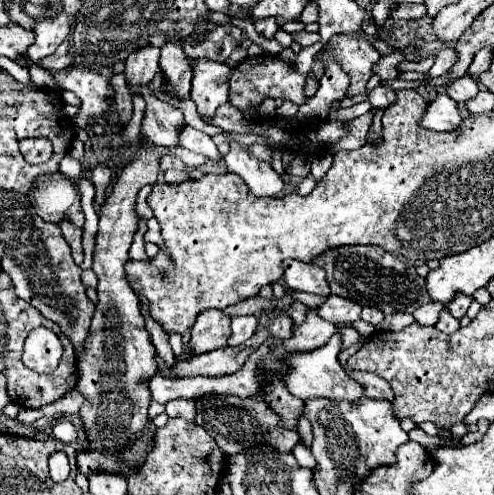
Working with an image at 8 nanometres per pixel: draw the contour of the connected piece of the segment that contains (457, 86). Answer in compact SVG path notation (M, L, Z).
M466 74L466 76L458 78L454 84L450 84L446 94L456 102L466 102L478 94L478 84Z

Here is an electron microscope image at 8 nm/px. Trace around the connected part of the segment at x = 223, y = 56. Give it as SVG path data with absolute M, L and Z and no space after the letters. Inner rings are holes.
M216 26L206 40L200 44L194 44L194 36L184 40L184 52L190 58L210 58L216 62L226 62L228 56L240 46L242 42L242 30L238 26Z

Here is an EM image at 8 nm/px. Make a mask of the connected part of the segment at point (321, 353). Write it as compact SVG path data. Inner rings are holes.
M336 324L336 332L332 336L330 342L326 342L322 348L316 348L316 350L310 350L310 352L298 352L298 354L290 354L286 358L286 364L288 364L288 372L284 376L284 386L288 388L290 394L294 394L296 398L314 398L314 396L326 396L330 400L346 400L346 402L358 402L364 394L362 386L352 380L344 370L342 366L338 364L338 350L342 348L342 334L340 330L344 328L344 324Z

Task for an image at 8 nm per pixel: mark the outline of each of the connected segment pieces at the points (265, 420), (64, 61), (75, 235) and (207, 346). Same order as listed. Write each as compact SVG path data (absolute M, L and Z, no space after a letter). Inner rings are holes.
M202 396L202 400L196 400L194 404L196 404L194 422L202 426L214 440L218 440L218 446L226 456L232 456L236 452L260 444L270 444L280 452L290 452L300 440L296 430L288 430L282 426L278 414L274 414L264 400L254 398L240 400L238 396Z
M66 40L52 56L40 60L40 64L42 64L44 68L48 68L48 70L64 70L64 68L72 66L72 64L74 64L74 56L66 52L66 44L68 44L68 40Z
M62 222L62 224L60 224L60 230L62 230L62 236L66 238L66 242L68 242L70 248L72 248L72 258L74 258L74 262L80 266L82 260L84 260L82 242L80 242L80 228L76 228L76 226L70 224L70 222Z
M206 310L198 316L192 336L190 336L190 352L204 354L218 350L230 338L230 318L224 316L220 310Z

